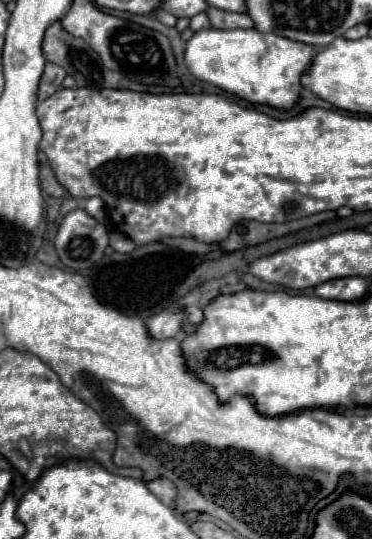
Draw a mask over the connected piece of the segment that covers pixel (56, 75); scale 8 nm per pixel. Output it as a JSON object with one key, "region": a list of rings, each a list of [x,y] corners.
{"region":[[[47,63],[45,71],[43,71],[43,77],[41,77],[41,83],[39,83],[39,101],[53,95],[61,87],[65,75],[67,73],[65,73],[63,67],[59,67],[55,63]]]}

